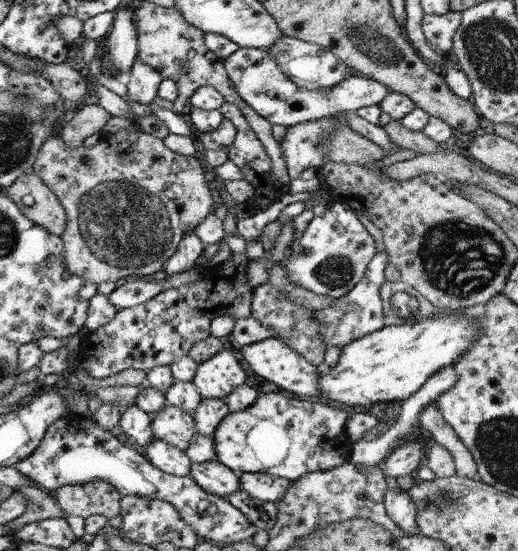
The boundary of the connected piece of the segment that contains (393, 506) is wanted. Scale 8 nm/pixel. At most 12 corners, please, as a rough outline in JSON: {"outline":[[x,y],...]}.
{"outline":[[385,489],[388,518],[404,532],[419,534],[416,506],[407,491]]}

